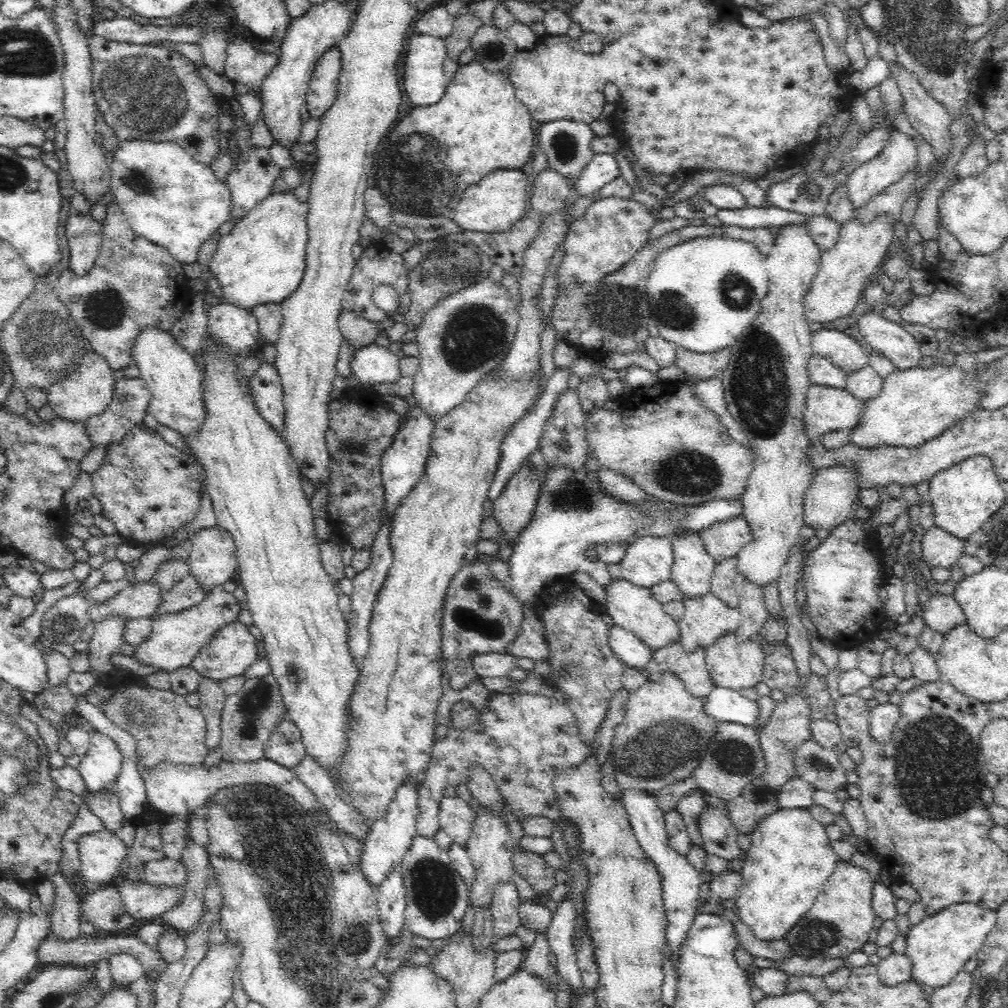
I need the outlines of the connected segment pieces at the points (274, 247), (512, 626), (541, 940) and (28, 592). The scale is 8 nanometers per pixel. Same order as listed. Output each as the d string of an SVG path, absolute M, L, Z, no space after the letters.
M292 190L286 194L284 191L272 192L242 220L237 221L230 234L219 237L216 254L210 262L210 272L218 278L220 286L224 288L224 302L250 310L259 304L281 303L298 288L306 270L306 216L307 202L298 201Z
M480 562L462 567L448 584L441 624L441 653L452 690L459 691L478 676L470 658L476 654L504 653L506 646L518 636L524 620L518 600L508 595L502 581L496 580L488 563Z
M534 931L534 934L534 944L525 950L523 967L541 976L551 988L554 988L554 993L557 993L560 978L557 969L548 962L548 954L551 952L549 938L546 937L545 931Z
M25 562L4 567L3 577L5 586L22 598L33 598L42 591L39 574Z

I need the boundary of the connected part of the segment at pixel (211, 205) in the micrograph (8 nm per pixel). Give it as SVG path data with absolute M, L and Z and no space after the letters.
M149 140L120 142L112 153L112 162L109 167L113 202L116 202L126 215L130 228L138 236L144 236L150 242L167 248L171 256L180 264L197 262L202 243L215 230L219 230L223 222L230 220L232 196L226 181L218 178L211 164L194 159L175 142Z

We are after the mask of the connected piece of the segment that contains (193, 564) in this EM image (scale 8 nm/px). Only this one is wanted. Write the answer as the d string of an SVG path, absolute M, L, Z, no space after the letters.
M218 525L196 532L191 541L192 549L187 561L190 574L209 595L211 591L219 590L236 572L235 542Z

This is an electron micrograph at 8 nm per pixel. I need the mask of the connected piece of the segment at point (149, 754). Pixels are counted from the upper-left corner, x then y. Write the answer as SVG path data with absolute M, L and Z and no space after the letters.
M150 687L145 690L130 688L130 691L134 691L137 696L141 697L141 700L144 700L146 711L154 713L153 726L135 728L130 723L126 723L126 719L119 716L121 698L116 698L110 703L104 713L108 720L111 720L118 728L125 730L136 741L139 754L137 763L142 763L142 767L146 767L146 770L154 770L160 764L169 764L169 766L203 764L209 752L204 742L207 724L199 707L188 705L186 697L172 692L171 689L160 690Z

